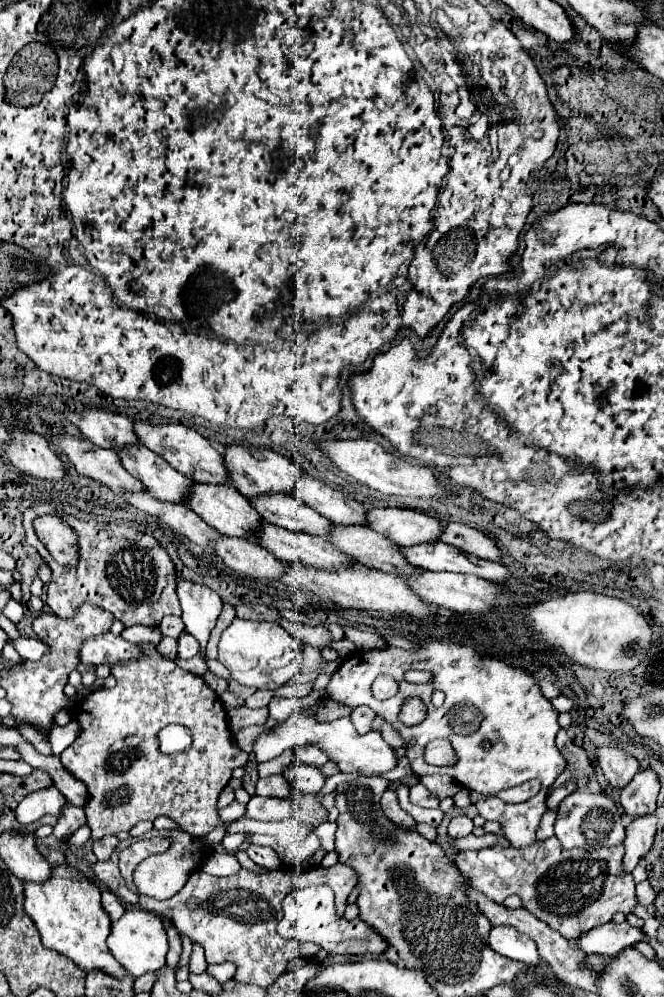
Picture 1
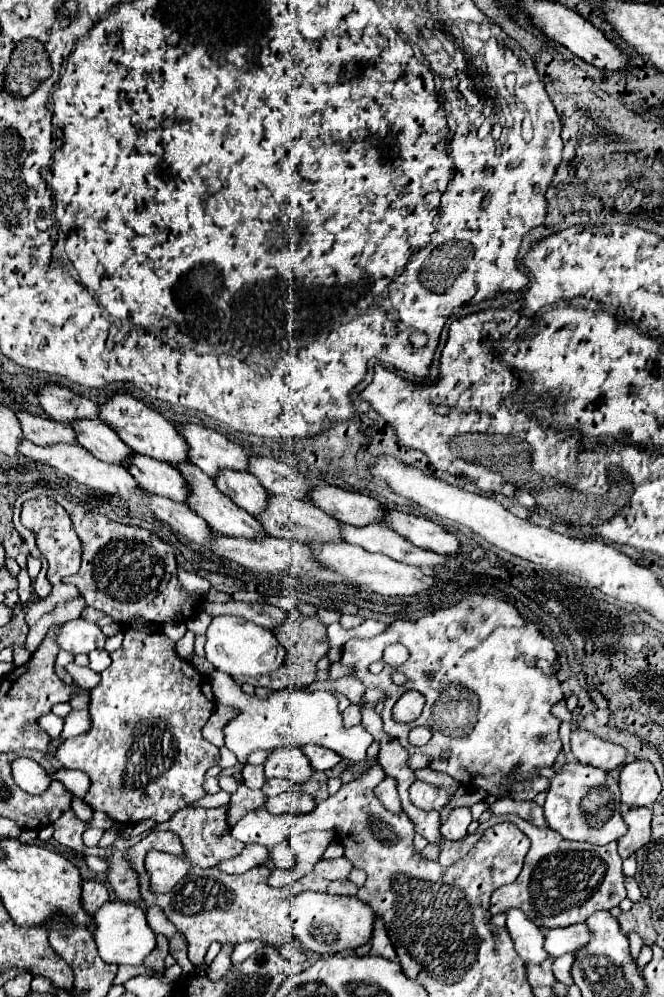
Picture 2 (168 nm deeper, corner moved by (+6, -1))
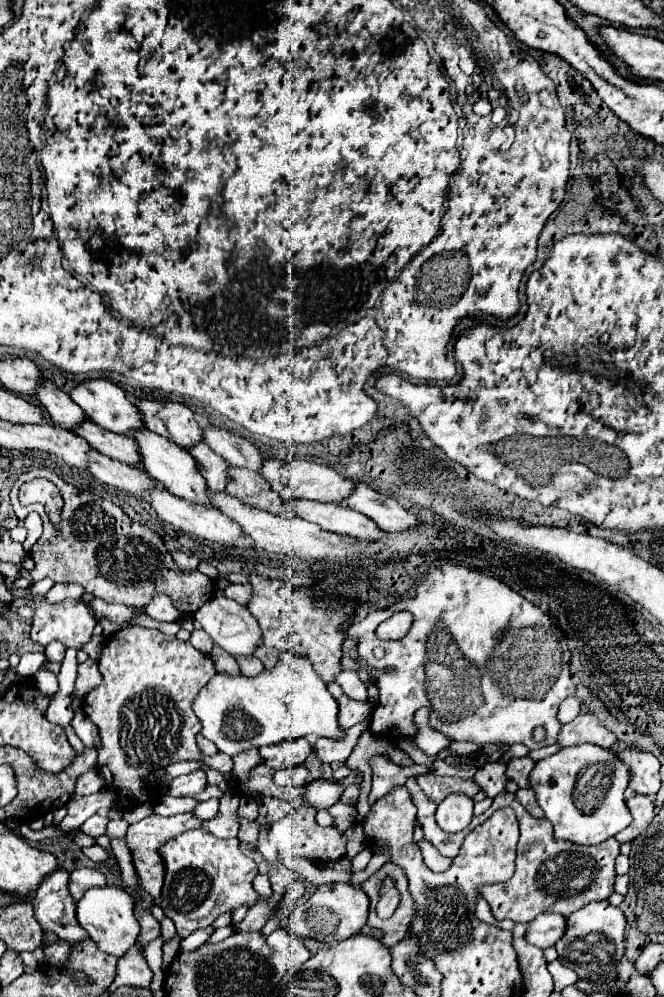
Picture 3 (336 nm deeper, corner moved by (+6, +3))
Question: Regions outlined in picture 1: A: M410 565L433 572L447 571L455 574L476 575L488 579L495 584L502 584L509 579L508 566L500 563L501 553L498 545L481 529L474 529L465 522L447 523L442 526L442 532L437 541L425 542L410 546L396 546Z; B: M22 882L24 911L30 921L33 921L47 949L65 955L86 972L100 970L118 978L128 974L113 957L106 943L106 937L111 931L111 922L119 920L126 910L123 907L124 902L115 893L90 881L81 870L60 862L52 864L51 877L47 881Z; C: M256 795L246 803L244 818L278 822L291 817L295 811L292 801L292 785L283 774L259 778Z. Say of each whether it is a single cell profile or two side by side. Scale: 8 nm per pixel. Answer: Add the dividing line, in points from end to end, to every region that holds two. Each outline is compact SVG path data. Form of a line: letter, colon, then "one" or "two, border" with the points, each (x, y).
A: two, border (437, 540), (446, 542), (478, 558), (499, 562)
B: two, border (102, 889), (100, 904), (111, 921)
C: two, border (256, 794), (270, 797), (290, 796)

